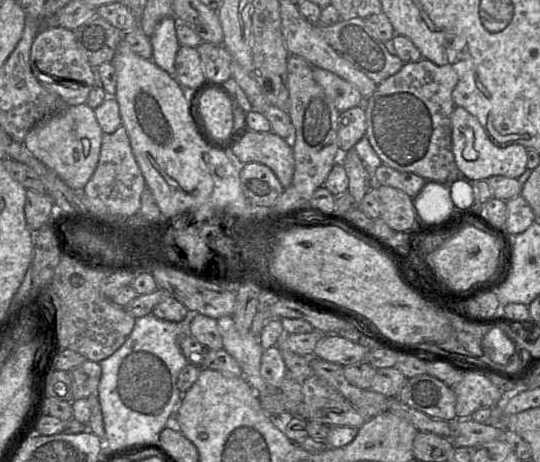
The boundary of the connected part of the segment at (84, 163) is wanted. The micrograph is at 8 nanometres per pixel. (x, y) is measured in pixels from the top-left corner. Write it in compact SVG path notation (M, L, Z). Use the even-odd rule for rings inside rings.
M83 103L66 106L63 111L39 121L26 135L24 145L69 188L82 190L97 167L103 135L94 109Z

